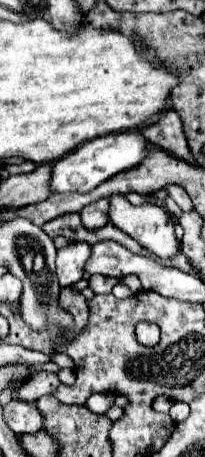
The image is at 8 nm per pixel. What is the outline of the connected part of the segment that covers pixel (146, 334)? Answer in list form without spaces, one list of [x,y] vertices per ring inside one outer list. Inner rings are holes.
[[[140,322],[136,326],[136,340],[148,348],[154,348],[160,342],[160,328],[152,322]]]

